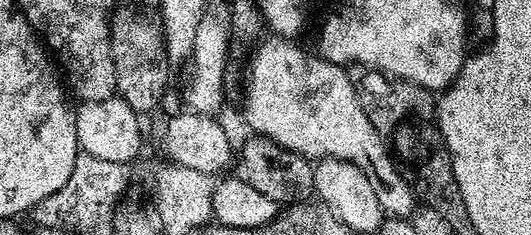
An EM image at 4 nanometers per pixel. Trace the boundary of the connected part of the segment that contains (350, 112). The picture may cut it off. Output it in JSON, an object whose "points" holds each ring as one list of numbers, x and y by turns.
{"points":[[268,36,263,39,255,47,256,51,252,54,252,63,248,66,248,78,246,74,246,81,242,86,242,93,244,92,244,118,248,121,249,131,255,132,259,137,270,138,279,144,282,148,287,150,293,150,295,154,301,154,303,158,309,160,323,160,326,158,337,158,340,162,349,162,354,164,358,169,363,172,365,176,370,180,370,184,374,190,380,190,380,194,384,194,384,198,396,198,396,206,400,206,400,210,407,210,407,212,412,213,413,210,417,209,418,199,411,186,408,185,408,181,405,180,403,173,398,169,397,163,394,161,391,153,390,147,387,143,380,146,380,143,385,141,383,136,376,138,379,132,374,128,374,124,370,124,370,120,366,116,366,112,362,108,360,103,360,97,356,94,356,83,355,81,350,84,344,83,344,78,347,76,349,71,340,67,338,64,333,62,327,62,325,58,317,56,315,53,307,54,300,46,295,46,297,43,295,41,282,38,279,36]]}

